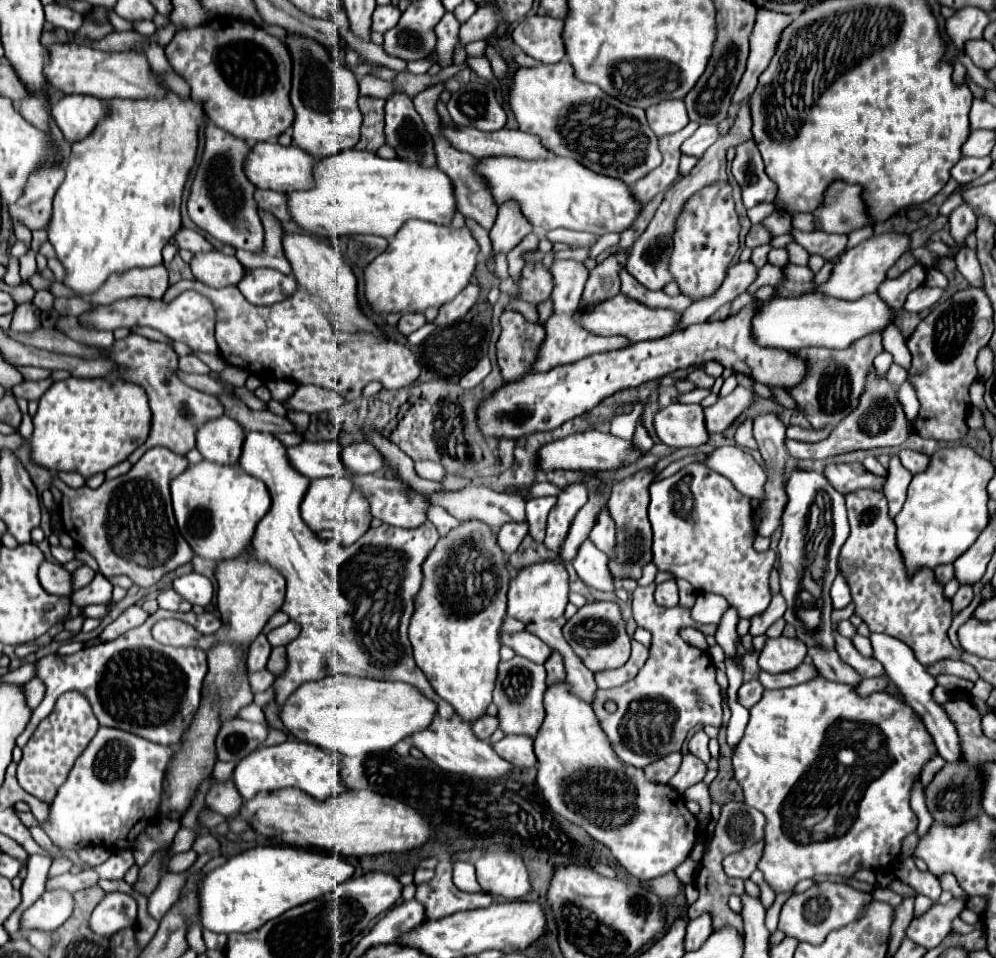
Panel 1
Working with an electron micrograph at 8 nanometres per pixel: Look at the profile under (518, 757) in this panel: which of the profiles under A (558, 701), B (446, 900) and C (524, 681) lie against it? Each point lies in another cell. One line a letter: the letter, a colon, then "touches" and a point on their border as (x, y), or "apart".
A: touches (534, 753)
B: apart
C: touches (521, 734)

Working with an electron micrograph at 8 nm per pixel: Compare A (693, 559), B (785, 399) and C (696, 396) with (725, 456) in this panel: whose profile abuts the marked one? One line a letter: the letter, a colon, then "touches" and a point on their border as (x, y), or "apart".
A: touches (726, 478)
B: apart
C: apart

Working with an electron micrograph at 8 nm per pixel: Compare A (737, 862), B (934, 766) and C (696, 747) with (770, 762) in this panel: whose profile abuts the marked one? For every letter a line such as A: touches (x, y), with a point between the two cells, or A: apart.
A: touches (761, 854)
B: touches (925, 765)
C: apart

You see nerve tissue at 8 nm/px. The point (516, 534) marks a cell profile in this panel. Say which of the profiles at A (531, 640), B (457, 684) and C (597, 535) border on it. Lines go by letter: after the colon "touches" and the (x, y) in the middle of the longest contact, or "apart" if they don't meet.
A: apart
B: touches (500, 546)
C: apart

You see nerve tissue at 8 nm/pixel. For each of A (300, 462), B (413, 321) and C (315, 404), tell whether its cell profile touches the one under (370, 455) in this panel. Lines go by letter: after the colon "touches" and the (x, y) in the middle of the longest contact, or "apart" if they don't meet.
A: touches (343, 463)
B: apart
C: apart

